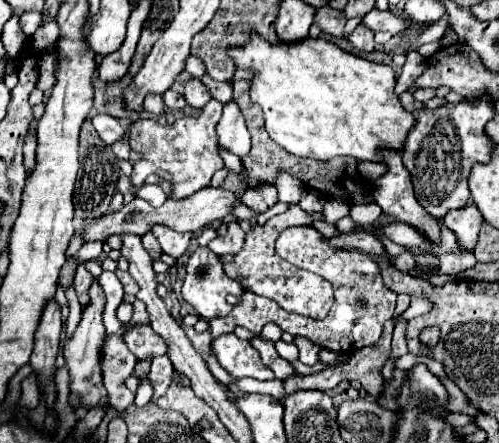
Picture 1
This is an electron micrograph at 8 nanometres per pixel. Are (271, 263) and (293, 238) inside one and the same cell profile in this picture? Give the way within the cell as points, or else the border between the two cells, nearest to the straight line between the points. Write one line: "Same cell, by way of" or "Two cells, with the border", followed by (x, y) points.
Two cells, with the border (329, 281), (318, 274), (313, 274), (311, 271), (292, 265), (275, 252), (277, 238), (283, 230), (295, 226), (313, 225)

